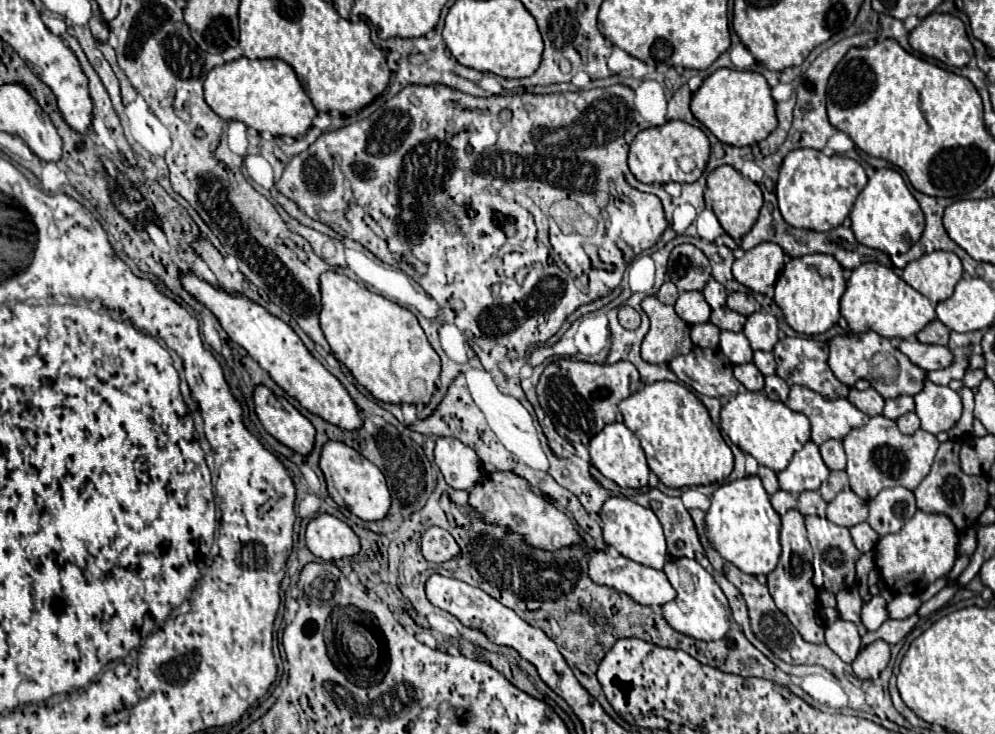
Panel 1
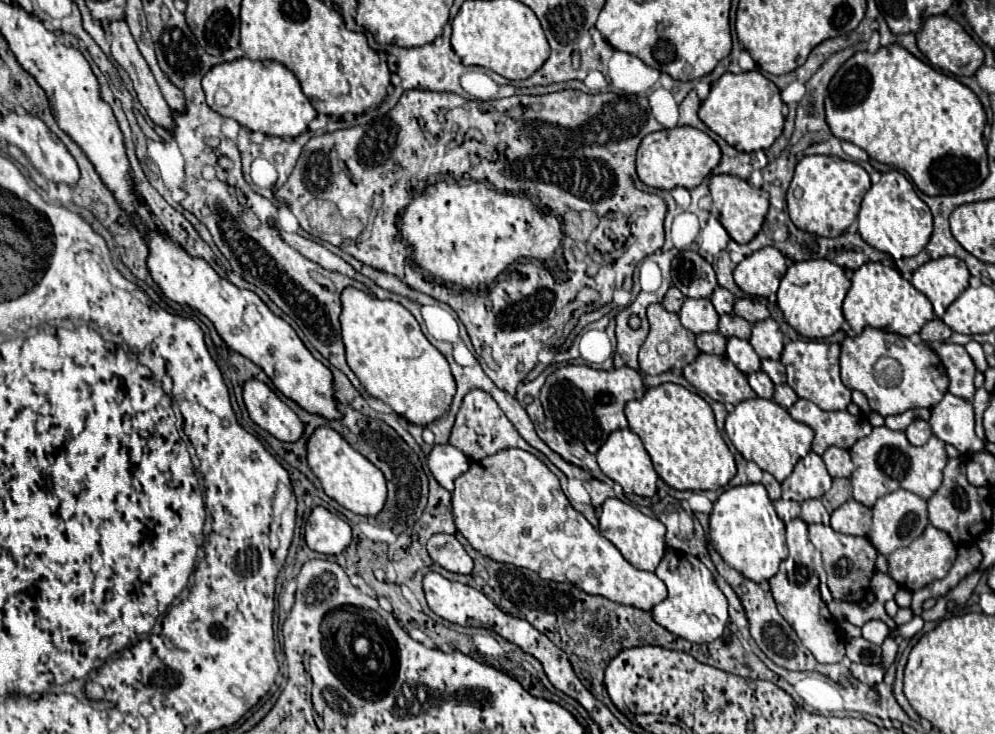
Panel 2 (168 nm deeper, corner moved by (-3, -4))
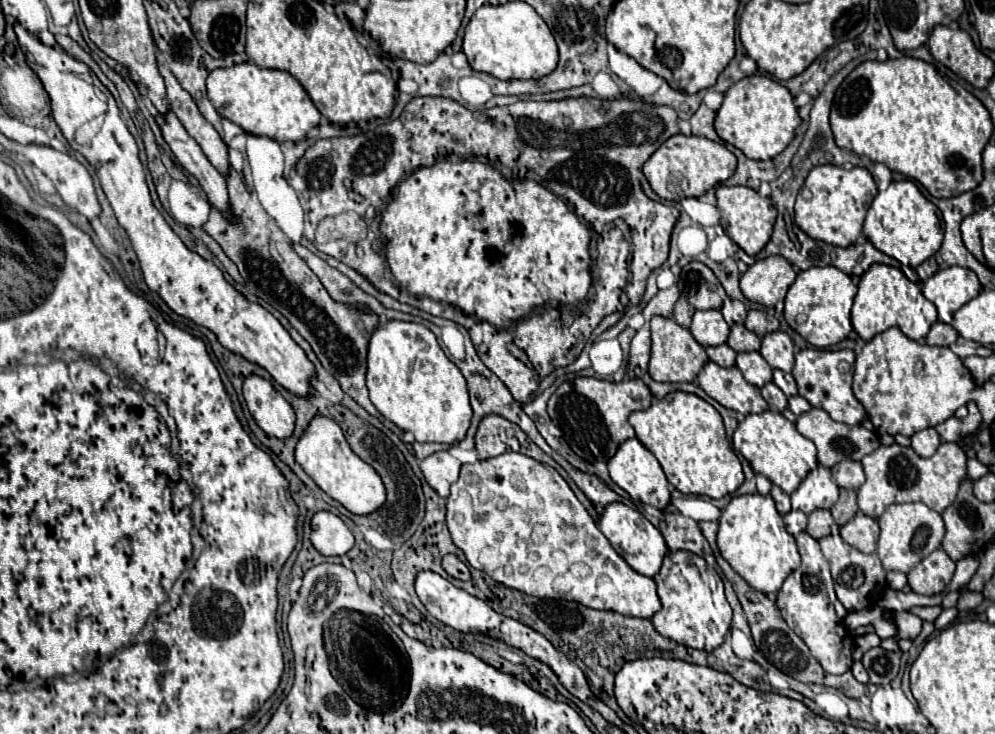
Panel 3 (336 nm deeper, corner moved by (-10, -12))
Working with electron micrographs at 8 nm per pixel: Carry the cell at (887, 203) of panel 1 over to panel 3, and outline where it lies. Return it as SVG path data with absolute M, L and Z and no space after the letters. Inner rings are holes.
M898 180L876 194L864 220L864 236L880 252L896 258L902 266L916 268L934 256L942 244L940 212L930 200L924 198L912 180Z

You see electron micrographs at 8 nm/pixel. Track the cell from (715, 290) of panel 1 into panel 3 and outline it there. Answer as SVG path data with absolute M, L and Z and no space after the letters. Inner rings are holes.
M726 300L724 306L722 306L722 314L724 314L724 320L728 324L742 324L746 320L746 306L740 302L740 300Z

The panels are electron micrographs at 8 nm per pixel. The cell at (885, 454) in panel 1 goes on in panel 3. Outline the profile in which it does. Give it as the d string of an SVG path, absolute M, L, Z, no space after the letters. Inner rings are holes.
M942 442L934 456L920 458L910 446L890 444L862 458L866 482L858 490L858 508L866 516L878 518L892 502L924 502L936 512L944 512L956 498L960 480L966 476L966 454L958 444Z

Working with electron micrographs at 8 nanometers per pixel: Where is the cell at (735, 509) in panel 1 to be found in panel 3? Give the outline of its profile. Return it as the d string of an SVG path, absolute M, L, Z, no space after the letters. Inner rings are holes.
M744 494L730 500L722 510L718 528L718 548L722 558L756 590L770 594L778 592L784 578L798 568L800 554L796 540L786 532L782 516L778 514L772 496Z

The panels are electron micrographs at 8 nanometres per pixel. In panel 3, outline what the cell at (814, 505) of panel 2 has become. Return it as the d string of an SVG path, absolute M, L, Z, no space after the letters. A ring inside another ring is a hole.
M814 510L808 516L808 528L806 528L806 532L818 540L822 536L828 536L830 530L832 530L832 526L834 526L834 518L832 518L830 510Z

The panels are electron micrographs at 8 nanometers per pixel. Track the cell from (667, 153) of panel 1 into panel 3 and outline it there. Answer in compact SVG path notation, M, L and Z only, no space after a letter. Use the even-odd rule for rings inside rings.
M676 134L668 138L646 162L644 176L648 178L652 190L664 200L680 200L680 198L700 198L706 190L722 184L734 174L736 156L714 140L706 140L702 136L682 136Z

